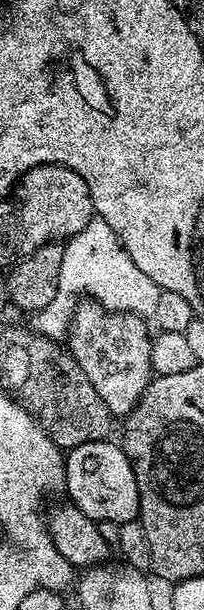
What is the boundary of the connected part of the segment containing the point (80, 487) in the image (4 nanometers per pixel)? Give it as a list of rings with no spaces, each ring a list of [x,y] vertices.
[[[100,439],[69,451],[65,455],[64,490],[69,491],[68,502],[101,525],[132,523],[141,513],[133,466],[125,456],[125,450],[113,441]]]

